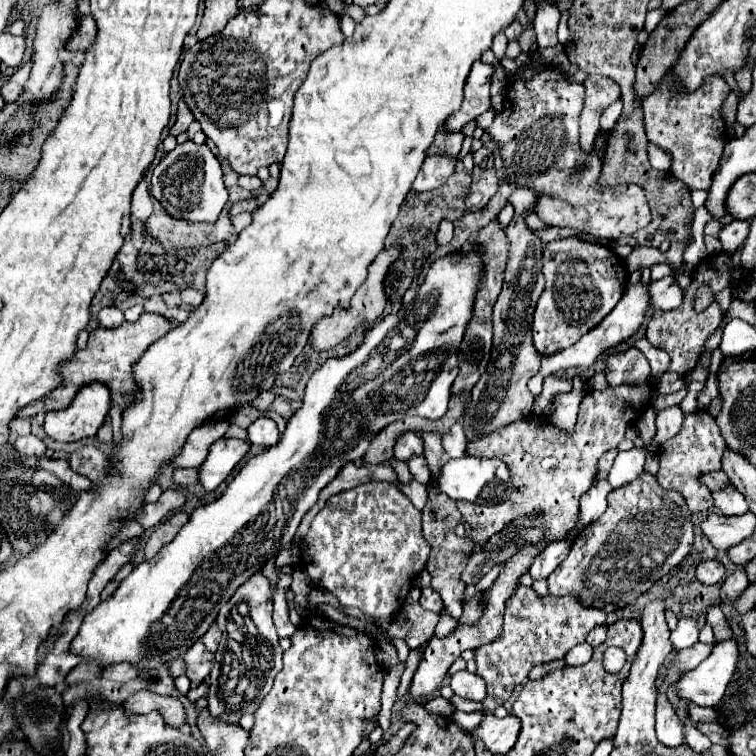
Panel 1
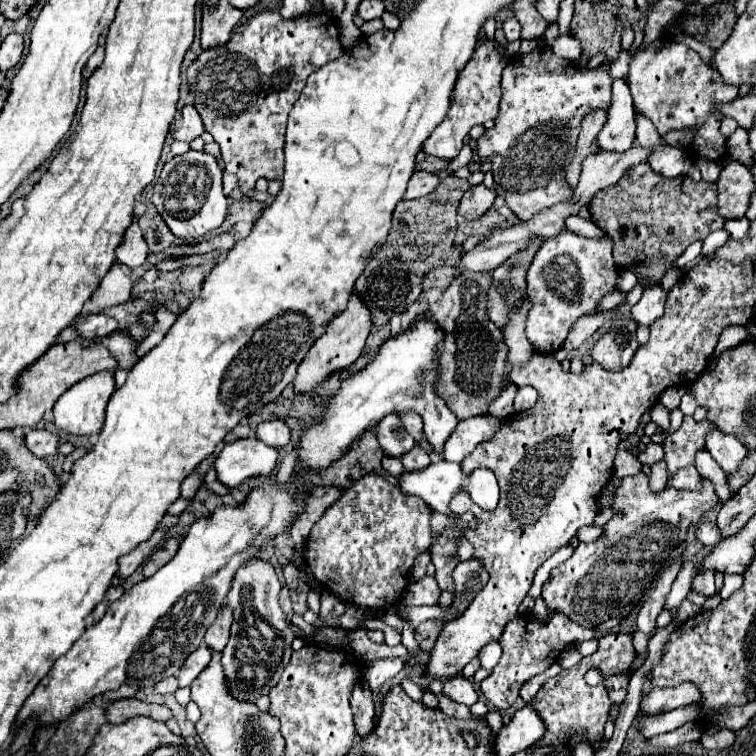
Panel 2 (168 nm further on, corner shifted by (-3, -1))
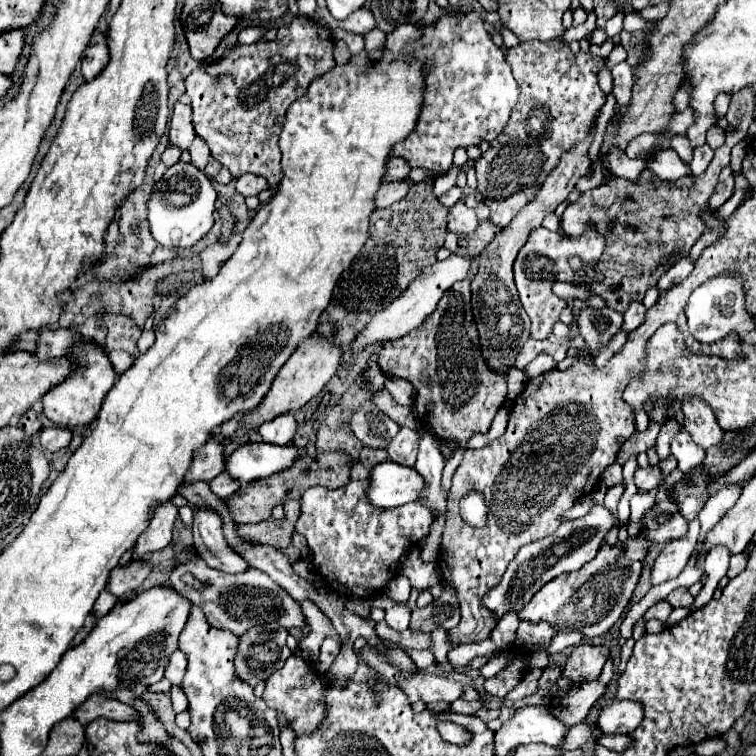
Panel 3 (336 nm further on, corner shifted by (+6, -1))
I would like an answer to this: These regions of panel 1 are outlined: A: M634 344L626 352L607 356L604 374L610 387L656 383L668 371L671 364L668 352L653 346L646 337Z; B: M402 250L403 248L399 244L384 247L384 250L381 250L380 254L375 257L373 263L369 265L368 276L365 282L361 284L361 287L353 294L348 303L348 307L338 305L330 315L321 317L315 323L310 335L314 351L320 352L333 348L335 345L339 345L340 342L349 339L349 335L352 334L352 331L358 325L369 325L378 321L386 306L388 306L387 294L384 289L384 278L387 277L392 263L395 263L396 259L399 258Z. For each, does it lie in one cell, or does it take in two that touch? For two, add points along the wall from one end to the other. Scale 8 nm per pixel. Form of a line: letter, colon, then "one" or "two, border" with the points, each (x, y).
A: two, border (635, 347), (647, 358), (651, 381)
B: one

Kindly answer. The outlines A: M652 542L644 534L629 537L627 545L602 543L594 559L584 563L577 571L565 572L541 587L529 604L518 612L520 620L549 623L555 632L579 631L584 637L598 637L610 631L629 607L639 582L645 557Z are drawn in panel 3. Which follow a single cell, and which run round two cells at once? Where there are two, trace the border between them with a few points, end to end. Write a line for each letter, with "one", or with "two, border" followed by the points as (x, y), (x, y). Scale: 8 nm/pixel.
A: one

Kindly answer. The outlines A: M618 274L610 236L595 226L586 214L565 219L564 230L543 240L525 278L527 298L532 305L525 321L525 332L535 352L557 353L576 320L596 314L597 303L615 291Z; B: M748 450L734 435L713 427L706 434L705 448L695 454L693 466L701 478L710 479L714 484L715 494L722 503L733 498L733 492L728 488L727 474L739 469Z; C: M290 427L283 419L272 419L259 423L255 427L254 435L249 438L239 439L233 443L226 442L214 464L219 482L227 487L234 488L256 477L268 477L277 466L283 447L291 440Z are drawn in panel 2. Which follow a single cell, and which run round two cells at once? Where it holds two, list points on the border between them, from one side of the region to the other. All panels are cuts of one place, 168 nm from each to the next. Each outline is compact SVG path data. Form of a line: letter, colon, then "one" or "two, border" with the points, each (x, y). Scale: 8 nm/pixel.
A: two, border (565, 228), (586, 237), (605, 235)
B: two, border (704, 448), (715, 461), (727, 473)
C: two, border (253, 435), (267, 444), (275, 446), (280, 451)

